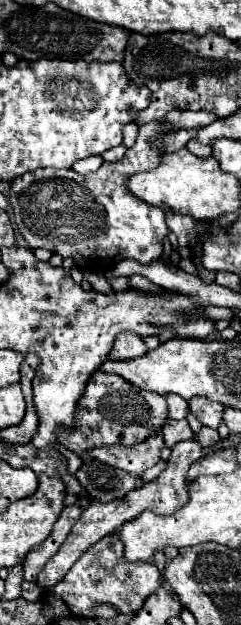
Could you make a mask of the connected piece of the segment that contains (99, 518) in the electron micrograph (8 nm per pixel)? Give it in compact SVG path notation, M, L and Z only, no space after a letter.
M195 438L183 440L183 442L173 446L173 454L169 458L169 468L165 472L161 472L161 476L157 480L153 480L147 486L141 486L137 490L131 490L129 494L125 494L125 498L119 498L117 502L107 502L107 504L103 504L103 502L91 502L89 508L85 508L85 512L81 514L81 518L75 522L73 530L69 532L67 540L61 544L59 552L55 556L51 556L47 560L47 564L43 566L43 570L39 572L37 586L43 588L43 590L53 588L57 582L61 582L61 578L67 574L67 570L77 562L77 558L89 546L93 546L103 536L115 532L123 522L135 518L135 514L141 514L143 510L151 510L155 514L173 514L175 510L179 510L185 504L185 500L187 500L185 470L189 470L189 466L193 462L197 462L199 458L203 458L203 446Z

